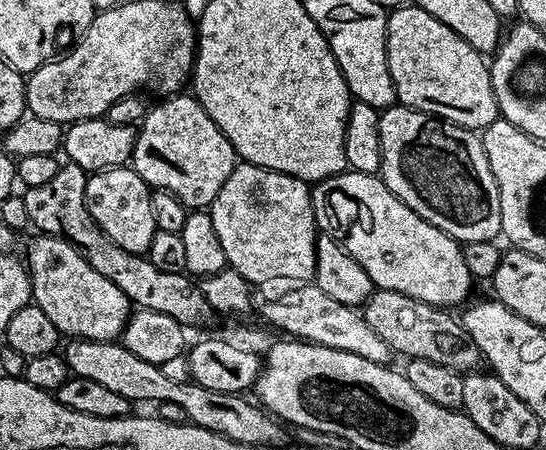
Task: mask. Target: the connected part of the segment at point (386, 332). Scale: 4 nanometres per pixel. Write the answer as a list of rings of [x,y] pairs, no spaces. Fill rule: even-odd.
[[[381,288],[373,291],[368,303],[363,305],[362,315],[370,330],[374,330],[374,334],[378,334],[378,338],[382,338],[393,353],[401,352],[404,358],[445,364],[461,374],[475,373],[479,369],[476,367],[482,364],[481,354],[471,342],[456,344],[449,352],[440,349],[440,343],[452,336],[452,320],[448,317],[451,315],[443,308],[434,308],[421,300]]]

